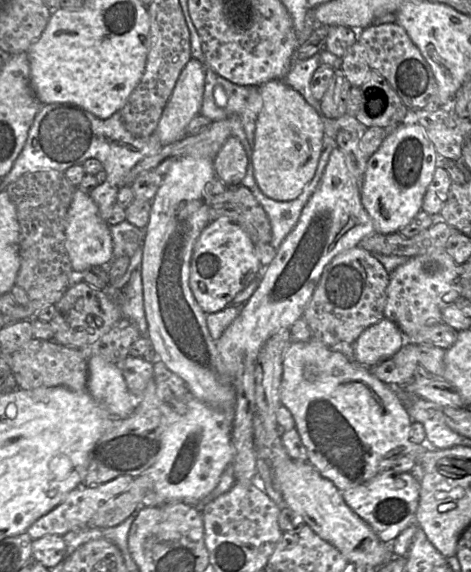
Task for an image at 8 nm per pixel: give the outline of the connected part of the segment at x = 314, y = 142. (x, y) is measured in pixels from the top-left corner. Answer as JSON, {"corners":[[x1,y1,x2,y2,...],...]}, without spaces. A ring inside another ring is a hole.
{"corners":[[273,79,260,87,263,106,258,115,253,146,253,176,264,195,277,201,297,198,312,180,324,149,321,115,284,80]]}

